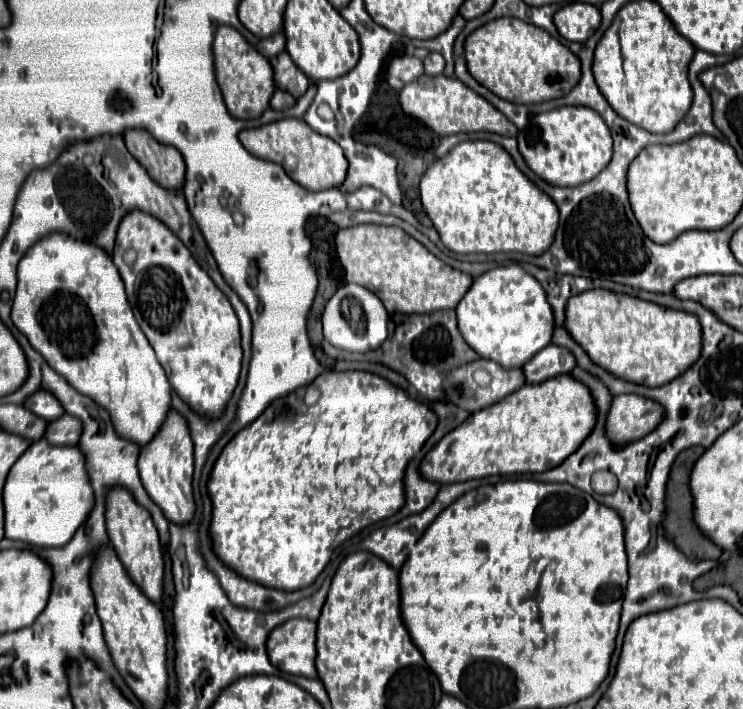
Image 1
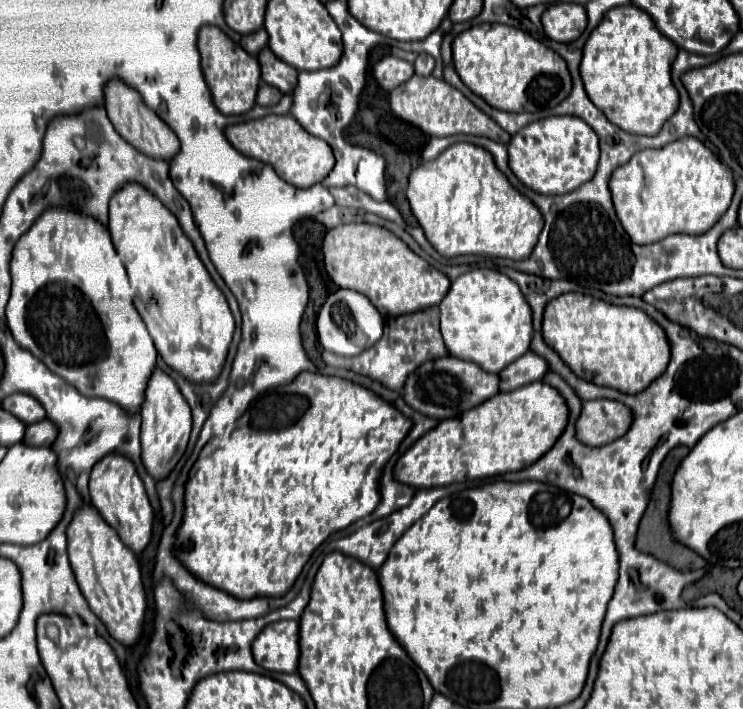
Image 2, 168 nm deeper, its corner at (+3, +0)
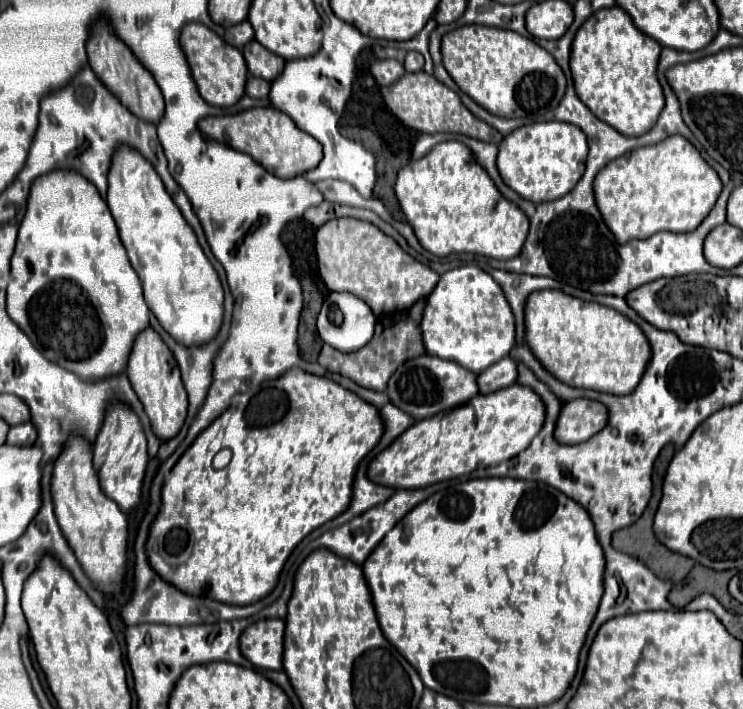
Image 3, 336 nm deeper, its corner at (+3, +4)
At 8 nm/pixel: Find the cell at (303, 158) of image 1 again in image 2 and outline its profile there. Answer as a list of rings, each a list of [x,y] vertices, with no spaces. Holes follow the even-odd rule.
[[[270,114],[258,120],[232,124],[224,128],[224,134],[238,152],[270,164],[278,172],[278,176],[282,176],[282,180],[298,188],[308,188],[312,184],[322,182],[334,168],[332,148],[324,140],[308,134],[290,114],[286,116]]]

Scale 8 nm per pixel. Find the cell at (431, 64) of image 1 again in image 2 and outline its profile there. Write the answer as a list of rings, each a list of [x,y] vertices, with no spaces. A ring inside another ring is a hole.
[[[418,54],[416,62],[414,62],[414,72],[418,76],[428,76],[428,74],[432,74],[432,68],[434,68],[434,58],[428,54]]]

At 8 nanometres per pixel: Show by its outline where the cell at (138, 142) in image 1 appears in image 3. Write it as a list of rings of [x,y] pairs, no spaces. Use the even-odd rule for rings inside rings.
[[[98,22],[92,30],[92,36],[88,40],[88,64],[94,70],[94,74],[102,80],[102,84],[138,118],[150,120],[150,124],[158,126],[164,116],[164,100],[162,94],[148,70],[140,66],[140,62],[134,58],[134,54],[112,34],[108,24]]]

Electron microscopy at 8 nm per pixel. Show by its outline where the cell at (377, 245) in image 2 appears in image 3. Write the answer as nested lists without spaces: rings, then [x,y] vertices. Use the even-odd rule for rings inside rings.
[[[336,218],[322,224],[316,230],[316,258],[318,258],[320,278],[328,286],[328,290],[356,294],[372,308],[376,316],[410,308],[420,298],[426,298],[440,280],[440,276],[430,266],[414,260],[408,252],[400,248],[400,244],[394,238],[386,236],[378,226],[356,218]]]

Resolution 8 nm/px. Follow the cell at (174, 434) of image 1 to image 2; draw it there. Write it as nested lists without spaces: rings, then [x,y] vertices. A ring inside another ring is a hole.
[[[154,368],[148,380],[144,402],[140,406],[140,416],[142,416],[142,462],[146,470],[154,476],[154,480],[162,480],[170,474],[170,470],[176,466],[176,462],[182,458],[188,446],[192,414],[176,382],[160,368]]]

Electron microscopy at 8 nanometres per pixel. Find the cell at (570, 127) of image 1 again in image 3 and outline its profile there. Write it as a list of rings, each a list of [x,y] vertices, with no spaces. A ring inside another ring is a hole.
[[[534,122],[510,132],[498,146],[498,170],[504,182],[522,198],[542,202],[556,200],[574,188],[586,170],[588,138],[570,122]]]

